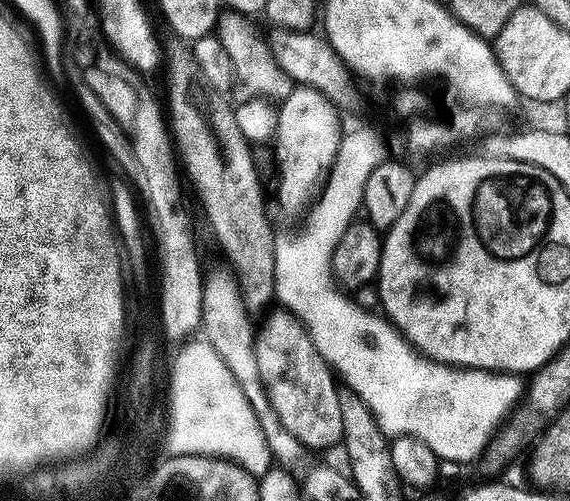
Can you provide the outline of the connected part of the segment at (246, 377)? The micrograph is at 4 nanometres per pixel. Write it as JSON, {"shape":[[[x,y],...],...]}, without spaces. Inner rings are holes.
{"shape":[[[229,283],[222,284],[219,288],[207,287],[205,289],[202,298],[202,306],[205,311],[202,313],[201,331],[204,333],[204,339],[216,350],[216,354],[220,354],[224,366],[228,366],[228,370],[232,370],[232,378],[236,378],[240,390],[244,390],[244,398],[248,398],[248,406],[252,406],[252,410],[260,422],[260,430],[268,442],[271,457],[283,469],[293,470],[292,468],[296,467],[305,456],[308,456],[307,449],[303,448],[295,436],[288,434],[288,430],[284,430],[280,418],[276,418],[276,410],[272,410],[272,402],[268,398],[266,387],[262,384],[256,362],[256,350],[254,349],[256,328],[254,330],[250,325],[251,313],[247,312],[246,307],[242,305],[242,296],[238,293],[237,283]]]}

